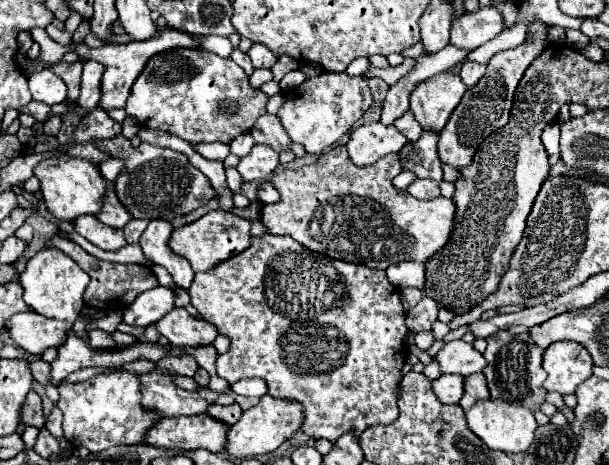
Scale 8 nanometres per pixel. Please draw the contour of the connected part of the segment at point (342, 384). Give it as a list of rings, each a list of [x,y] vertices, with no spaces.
[[[264,234],[260,238],[252,238],[250,248],[246,248],[244,252],[232,256],[230,260],[218,262],[216,266],[212,266],[206,272],[196,272],[192,286],[188,288],[192,306],[202,314],[204,320],[216,324],[218,332],[230,338],[230,350],[226,354],[220,354],[216,360],[216,374],[220,378],[226,378],[228,384],[234,384],[242,378],[264,378],[268,384],[268,392],[274,398],[292,398],[298,400],[300,404],[304,404],[306,410],[306,420],[304,420],[304,432],[312,438],[326,438],[330,442],[334,442],[336,438],[340,438],[344,432],[348,430],[356,430],[362,432],[368,426],[374,424],[388,424],[392,420],[396,420],[398,416],[398,396],[396,396],[396,388],[402,380],[402,366],[406,364],[406,344],[404,338],[408,336],[408,326],[406,326],[406,312],[404,306],[400,302],[400,290],[396,286],[392,286],[386,278],[384,270],[372,270],[364,264],[350,264],[344,260],[334,260],[328,258],[324,254],[318,254],[314,250],[308,250],[306,246],[302,246],[300,242],[296,242],[292,236],[274,236],[274,234]]]

